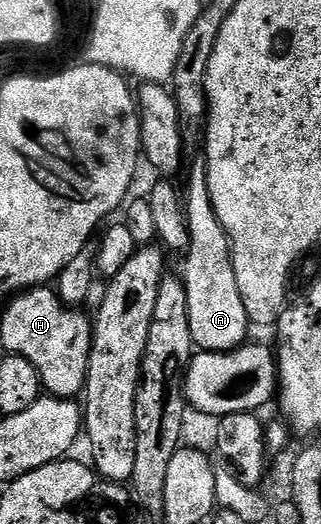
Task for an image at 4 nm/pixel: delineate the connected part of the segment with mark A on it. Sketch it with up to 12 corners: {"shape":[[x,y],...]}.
{"shape":[[205,159],[184,184],[188,322],[204,352],[247,343],[230,239]]}

